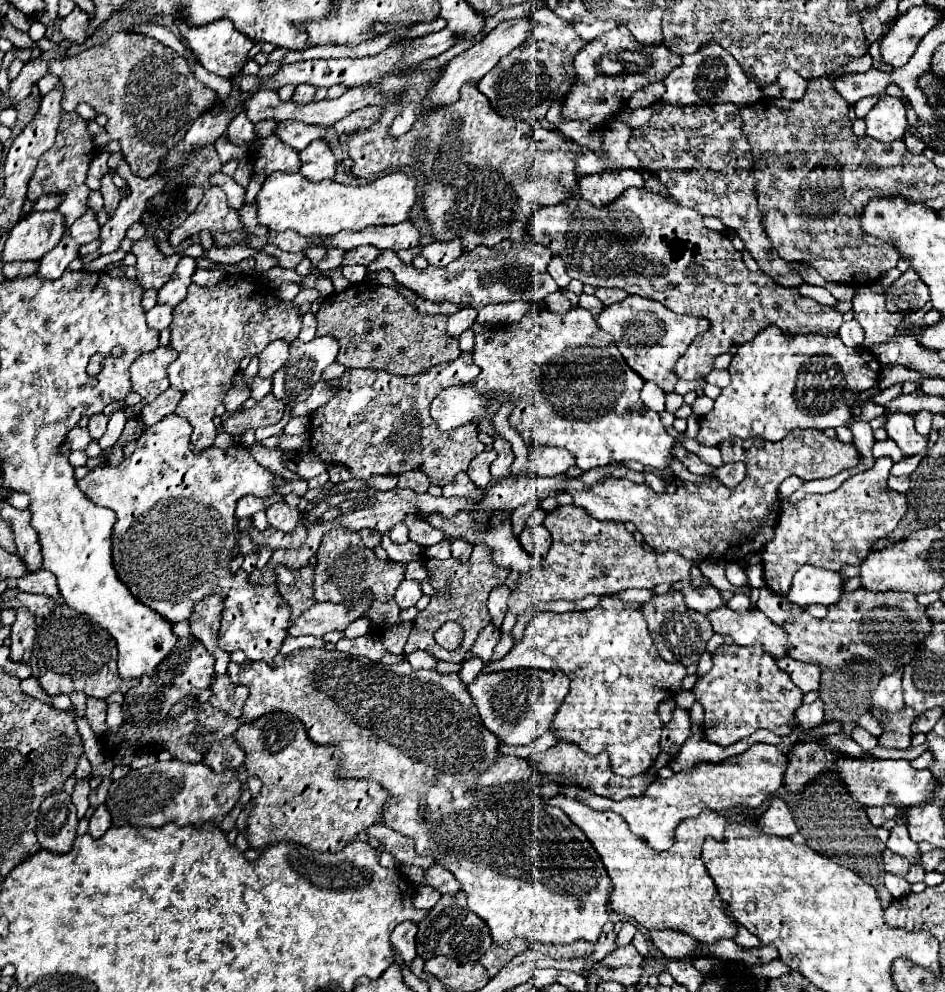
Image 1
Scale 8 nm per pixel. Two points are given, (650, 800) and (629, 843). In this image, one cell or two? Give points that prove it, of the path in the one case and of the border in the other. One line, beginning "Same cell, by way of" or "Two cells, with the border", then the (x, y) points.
Two cells, with the border (601, 811), (612, 811), (619, 814), (626, 820), (634, 834), (643, 836), (654, 850), (660, 852), (672, 847), (674, 830), (685, 819)

